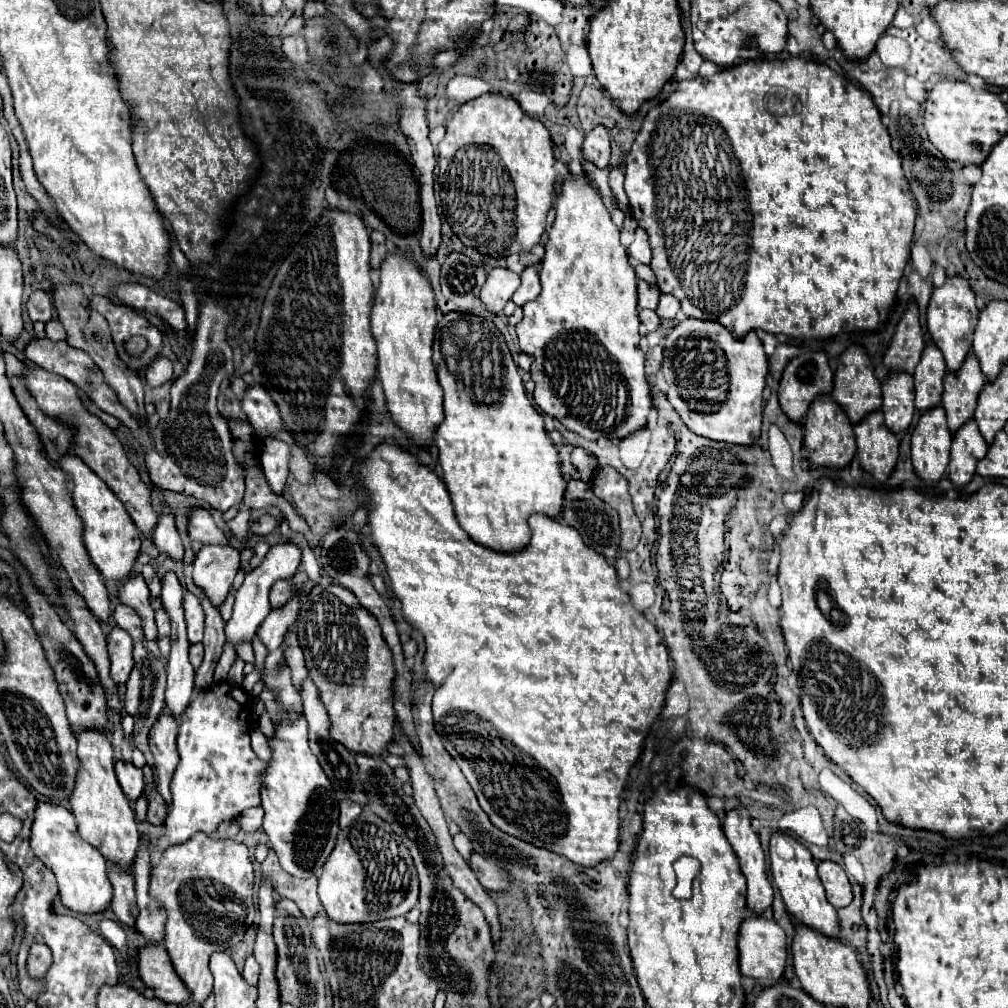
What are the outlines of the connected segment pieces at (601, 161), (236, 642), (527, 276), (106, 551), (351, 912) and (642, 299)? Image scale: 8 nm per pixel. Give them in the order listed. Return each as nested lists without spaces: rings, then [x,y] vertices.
[[[596,126],[586,134],[584,158],[592,160],[598,168],[608,168],[611,158],[611,136],[606,126]]]
[[[282,542],[282,544],[270,548],[270,552],[266,554],[264,562],[258,568],[246,572],[246,578],[244,578],[242,586],[236,590],[232,618],[224,626],[224,634],[226,634],[226,642],[228,644],[232,644],[236,648],[236,646],[240,646],[244,642],[252,642],[254,640],[258,626],[262,624],[262,620],[270,612],[270,606],[268,606],[268,590],[272,588],[272,582],[276,582],[280,578],[294,576],[294,572],[298,570],[298,562],[300,562],[300,550],[294,544],[290,544],[290,542]]]
[[[528,266],[520,276],[522,276],[522,284],[514,292],[514,296],[512,296],[516,306],[524,306],[526,302],[534,300],[540,294],[540,282],[538,282],[538,270],[536,270],[536,266]]]
[[[68,452],[60,456],[58,466],[72,476],[72,482],[74,482],[72,500],[74,500],[76,514],[84,524],[82,540],[94,566],[110,580],[124,580],[132,572],[134,560],[140,552],[140,530],[136,530],[134,520],[126,512],[124,504],[116,498],[116,494],[108,488],[108,484],[102,482],[102,478],[98,478],[88,464],[80,462],[76,454]]]
[[[362,812],[338,834],[336,846],[318,878],[318,896],[326,914],[344,924],[406,916],[418,902],[418,874],[408,848],[392,828],[376,814]]]
[[[638,282],[638,306],[640,308],[656,310],[658,298],[660,298],[660,290],[656,290],[656,286],[652,288],[648,282]]]

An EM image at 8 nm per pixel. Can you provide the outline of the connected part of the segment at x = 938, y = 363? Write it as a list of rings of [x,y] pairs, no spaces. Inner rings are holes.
[[[928,344],[914,370],[916,408],[918,410],[928,410],[928,408],[940,404],[944,374],[946,374],[946,362],[942,358],[940,348],[936,344]]]

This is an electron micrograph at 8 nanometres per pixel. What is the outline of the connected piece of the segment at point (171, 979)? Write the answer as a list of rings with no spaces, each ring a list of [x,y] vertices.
[[[148,942],[146,946],[138,948],[138,972],[146,988],[152,988],[154,996],[162,1002],[188,1002],[188,990],[184,984],[180,984],[180,978],[176,978],[176,972],[172,970],[172,962],[162,942]]]

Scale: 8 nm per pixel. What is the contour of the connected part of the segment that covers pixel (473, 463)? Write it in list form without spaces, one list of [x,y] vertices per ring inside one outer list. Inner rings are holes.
[[[448,312],[436,326],[434,366],[444,390],[444,420],[434,430],[442,478],[454,504],[458,524],[474,542],[494,550],[522,550],[528,544],[528,518],[534,512],[556,518],[566,480],[558,468],[558,452],[544,430],[542,414],[530,404],[504,336],[494,322],[468,312]]]

